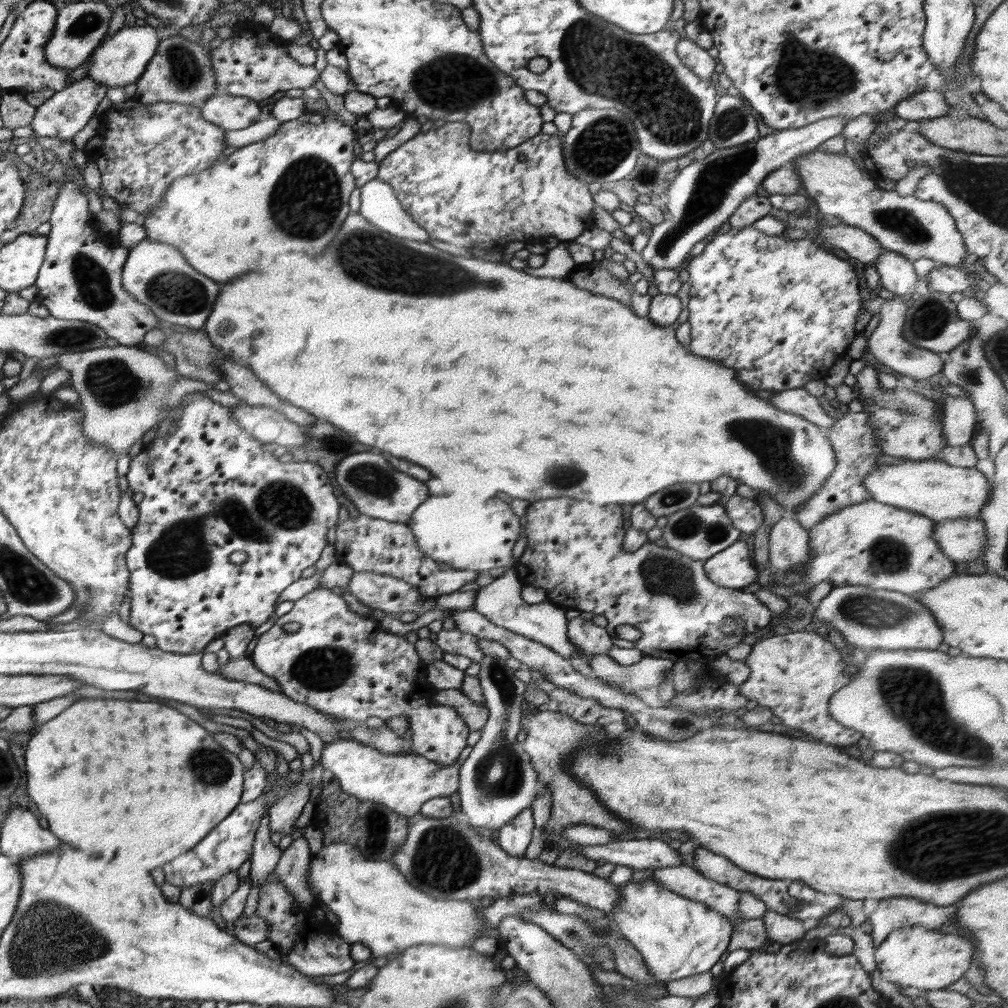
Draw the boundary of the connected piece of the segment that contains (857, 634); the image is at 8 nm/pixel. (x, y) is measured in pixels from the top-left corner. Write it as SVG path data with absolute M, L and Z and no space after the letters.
M864 585L833 586L830 593L818 602L814 619L838 628L848 644L870 651L872 649L936 650L944 641L944 632L934 620L930 609L913 595L884 591Z

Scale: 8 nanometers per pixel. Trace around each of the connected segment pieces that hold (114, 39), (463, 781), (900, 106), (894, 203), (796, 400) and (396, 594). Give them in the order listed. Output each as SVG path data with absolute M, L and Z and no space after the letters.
M148 24L118 30L93 51L86 76L106 84L108 88L136 83L145 74L150 59L156 54L160 42L156 31L157 29Z
M485 655L480 661L477 678L489 715L481 728L480 739L460 767L457 794L461 811L468 816L468 825L500 831L514 816L531 806L537 797L538 773L532 767L525 744L518 740L523 694L527 688L525 682L517 680L508 665L490 655Z
M926 89L898 102L895 111L896 116L907 121L932 120L951 114L950 105L946 103L943 93Z
M814 150L808 155L798 157L792 163L796 165L802 187L806 188L808 197L813 198L818 210L823 212L823 216L837 216L841 218L842 223L864 230L864 232L871 234L884 250L890 249L897 252L909 261L927 258L936 261L936 266L950 265L966 269L966 271L973 271L972 266L967 266L963 262L963 258L968 252L966 252L962 234L958 232L954 218L942 204L920 200L914 195L900 196L894 190L880 189L876 185L876 181L866 174L866 170L861 169L846 154L832 155Z
M804 387L780 391L769 401L775 408L784 412L794 412L794 415L802 416L818 427L830 429L836 425L837 420L822 409L818 397L810 395Z
M352 572L348 590L364 605L378 613L426 613L435 610L434 597L422 596L408 582L376 572Z

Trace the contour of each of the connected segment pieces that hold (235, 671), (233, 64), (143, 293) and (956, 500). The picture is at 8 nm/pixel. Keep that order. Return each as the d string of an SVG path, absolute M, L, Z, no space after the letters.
M248 656L228 660L226 664L218 666L216 673L226 677L227 679L244 681L250 684L258 684L262 686L262 688L268 688L268 690L282 693L282 689L280 689L280 685L276 682L276 679L268 676L262 671L259 671L253 663L253 660Z
M240 22L233 27L233 34L211 50L212 69L216 75L219 94L245 96L259 103L278 91L291 88L310 88L319 78L314 65L302 66L286 54L285 41L269 28L254 22Z
M148 238L129 250L122 272L122 287L148 305L160 320L165 320L170 326L181 324L191 329L200 329L206 324L220 294L220 286L194 270L178 248Z
M933 458L921 461L908 459L902 464L883 465L862 478L863 486L878 503L920 513L933 521L976 518L978 512L992 499L992 487L976 467L948 466Z

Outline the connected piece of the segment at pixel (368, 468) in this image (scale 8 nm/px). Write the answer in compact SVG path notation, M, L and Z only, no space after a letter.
M374 452L350 454L340 460L334 472L346 497L355 504L360 513L370 517L407 523L413 512L429 496L424 482L394 470L380 454L374 454Z

